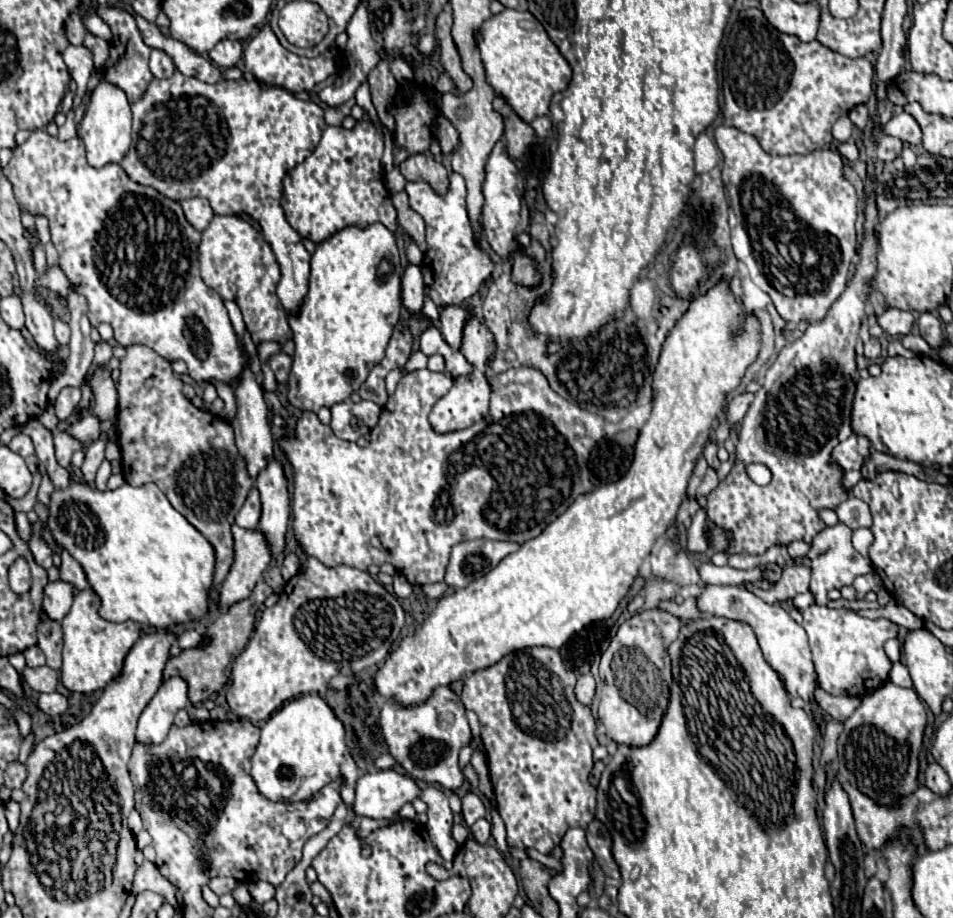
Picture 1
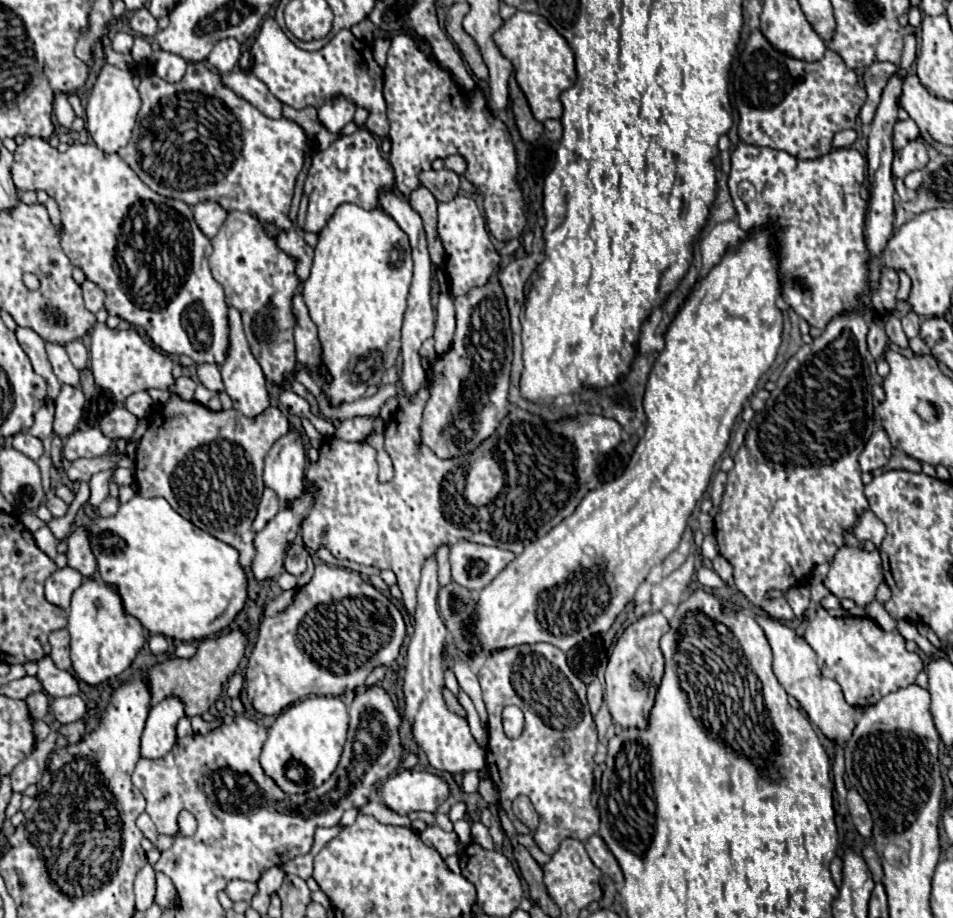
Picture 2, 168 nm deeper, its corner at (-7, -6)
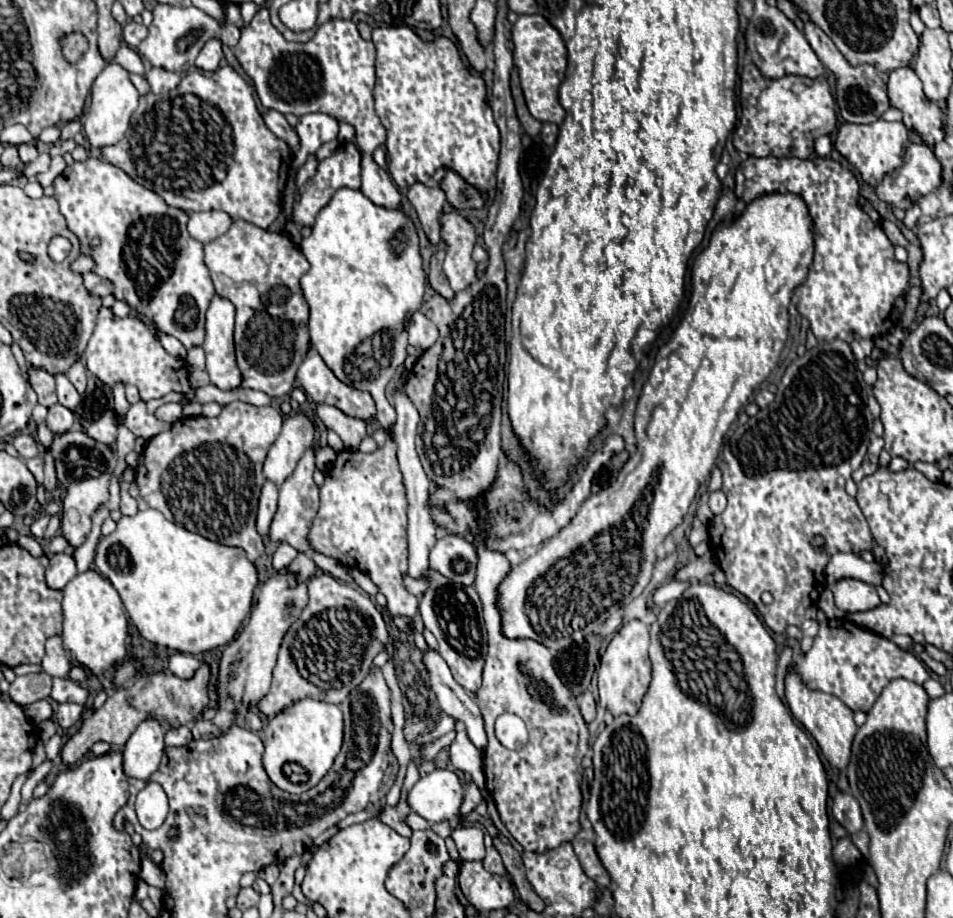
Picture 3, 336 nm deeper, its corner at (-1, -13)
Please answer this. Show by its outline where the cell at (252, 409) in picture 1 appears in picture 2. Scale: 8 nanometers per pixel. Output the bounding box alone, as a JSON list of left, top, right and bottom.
[220,308,270,416]

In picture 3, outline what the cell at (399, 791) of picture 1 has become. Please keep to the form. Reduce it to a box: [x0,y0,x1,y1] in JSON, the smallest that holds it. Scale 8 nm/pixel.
[406,769,464,823]

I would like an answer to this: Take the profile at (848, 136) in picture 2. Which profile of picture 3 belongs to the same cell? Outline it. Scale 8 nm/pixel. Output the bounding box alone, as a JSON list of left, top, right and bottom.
[814,137,834,157]

